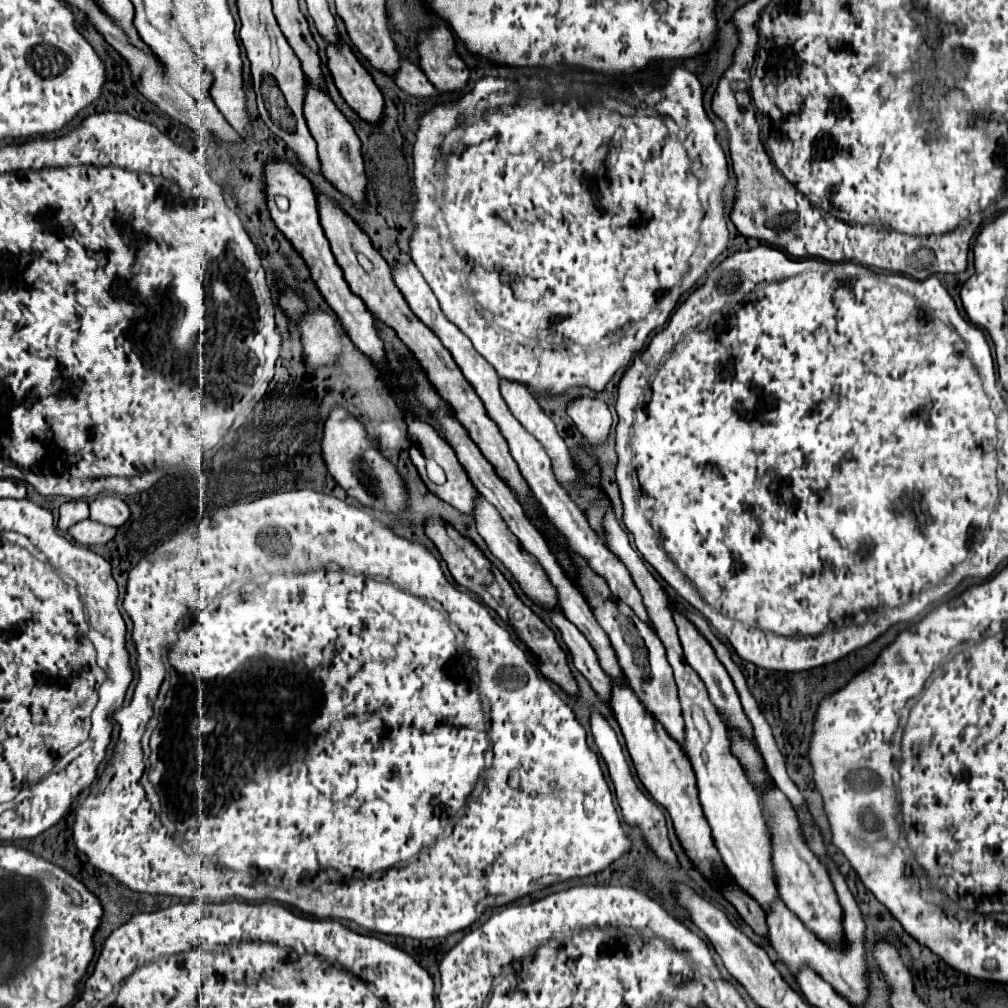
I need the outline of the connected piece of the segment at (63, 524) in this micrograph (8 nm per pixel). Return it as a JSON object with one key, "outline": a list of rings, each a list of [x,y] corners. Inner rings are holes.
{"outline":[[[69,500],[59,508],[59,530],[67,530],[79,520],[89,518],[89,506],[83,500]]]}

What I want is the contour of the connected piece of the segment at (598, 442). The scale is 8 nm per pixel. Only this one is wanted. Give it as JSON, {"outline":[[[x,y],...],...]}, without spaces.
{"outline":[[[581,398],[569,406],[567,414],[573,418],[579,434],[591,448],[597,450],[603,444],[607,444],[611,428],[611,412],[605,402],[593,398]]]}

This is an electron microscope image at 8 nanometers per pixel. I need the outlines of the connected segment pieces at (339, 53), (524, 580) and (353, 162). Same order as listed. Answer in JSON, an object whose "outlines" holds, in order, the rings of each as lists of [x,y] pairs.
{"outlines":[[[[339,38],[335,44],[325,44],[327,68],[345,102],[367,122],[379,122],[383,116],[383,96],[371,74],[355,58],[351,46]]],[[[479,496],[479,512],[475,512],[475,522],[477,522],[477,532],[479,532],[479,534],[483,536],[483,540],[487,542],[491,554],[493,554],[495,558],[499,558],[499,560],[507,566],[507,570],[511,570],[511,574],[515,576],[515,580],[519,582],[519,586],[523,588],[523,592],[525,592],[533,602],[537,602],[537,604],[557,606],[555,588],[553,588],[551,582],[547,580],[543,568],[537,564],[537,560],[535,560],[531,554],[527,554],[527,552],[521,548],[519,540],[515,540],[515,534],[507,528],[503,516],[499,516],[499,510],[497,510],[491,502],[483,500],[483,496]]],[[[305,80],[305,104],[303,114],[307,120],[307,126],[317,142],[319,148],[319,162],[321,172],[327,180],[331,180],[337,190],[351,196],[355,202],[365,204],[365,170],[363,170],[363,158],[361,158],[361,142],[353,130],[353,126],[347,122],[347,118],[339,112],[339,108],[333,104],[331,96],[323,90],[313,86],[309,80]]]]}

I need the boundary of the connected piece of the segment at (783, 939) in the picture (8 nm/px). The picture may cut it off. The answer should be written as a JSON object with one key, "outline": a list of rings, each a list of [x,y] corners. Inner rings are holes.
{"outline":[[[823,856],[823,864],[831,876],[833,888],[839,896],[839,904],[843,908],[843,932],[847,936],[847,946],[843,948],[843,952],[839,952],[839,948],[831,948],[831,944],[827,944],[825,940],[819,940],[819,936],[815,936],[813,932],[807,932],[807,928],[803,928],[803,922],[799,920],[799,916],[795,916],[785,904],[783,900],[773,900],[769,904],[769,908],[765,910],[767,916],[767,928],[769,928],[769,938],[773,948],[777,950],[779,958],[787,964],[787,968],[791,972],[797,972],[797,968],[801,964],[809,964],[811,968],[815,968],[815,972],[827,980],[837,994],[841,994],[843,998],[847,998],[851,1004],[861,1004],[867,994],[869,994],[869,982],[867,982],[867,966],[865,966],[865,950],[863,950],[863,934],[865,934],[865,920],[857,908],[857,902],[853,898],[853,894],[849,892],[845,878],[837,872],[833,860],[829,856]]]}

